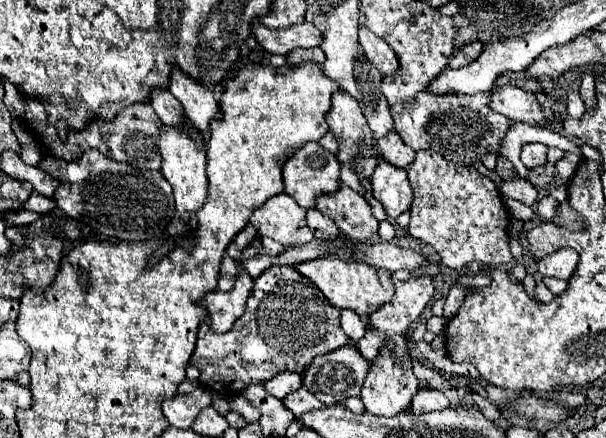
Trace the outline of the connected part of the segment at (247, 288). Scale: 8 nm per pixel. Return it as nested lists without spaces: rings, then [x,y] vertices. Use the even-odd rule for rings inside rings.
[[[241,268],[231,292],[213,290],[201,298],[201,306],[211,314],[211,330],[227,332],[233,326],[233,322],[245,312],[245,302],[253,286],[253,278]]]

